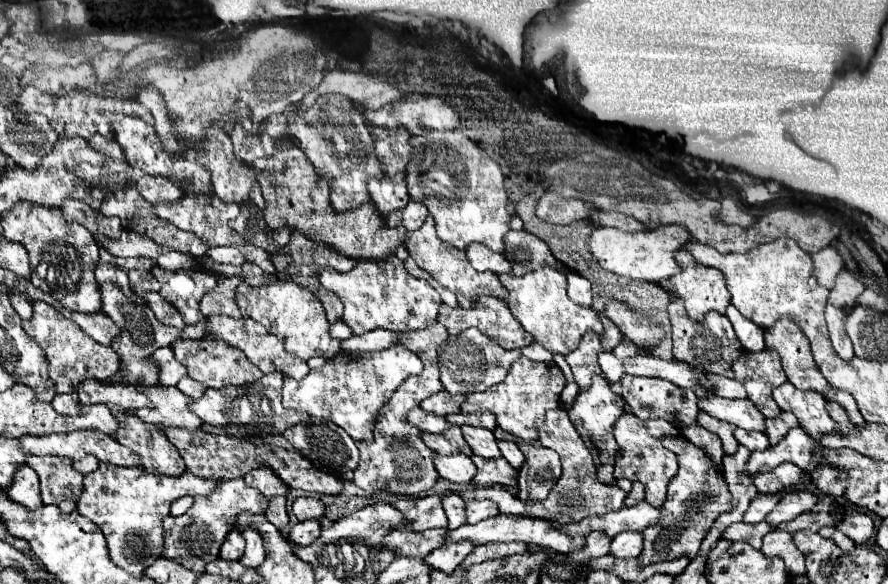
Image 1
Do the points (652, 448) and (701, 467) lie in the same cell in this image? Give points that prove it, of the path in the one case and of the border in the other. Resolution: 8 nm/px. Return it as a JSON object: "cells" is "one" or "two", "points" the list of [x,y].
{"cells":"two","points":[[661,508],[666,502],[669,480],[678,472],[677,455],[663,446],[661,438],[682,435]]}

